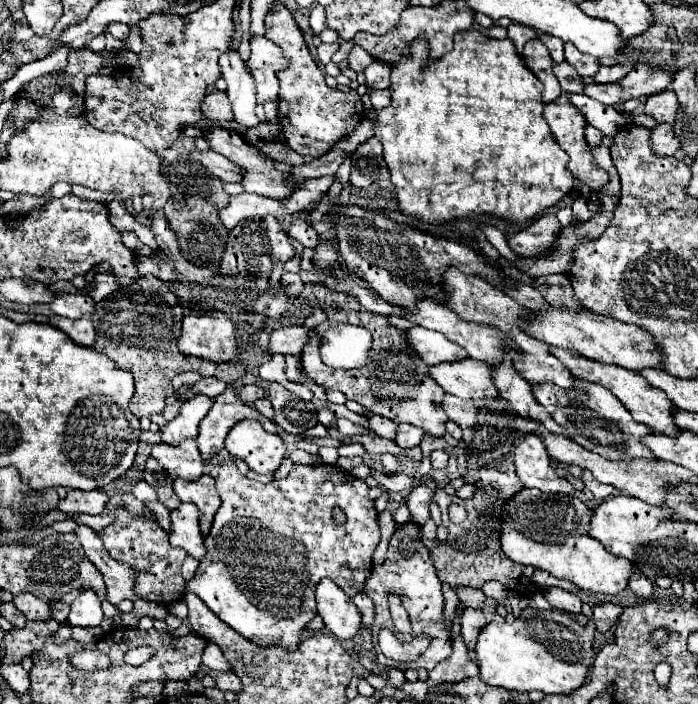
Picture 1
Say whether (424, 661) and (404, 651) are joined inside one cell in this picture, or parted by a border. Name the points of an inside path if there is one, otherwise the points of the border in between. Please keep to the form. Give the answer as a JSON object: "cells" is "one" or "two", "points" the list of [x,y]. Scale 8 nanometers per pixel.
{"cells":"two","points":[[382,652],[384,656],[401,663],[416,661],[430,648],[430,639],[427,637],[427,634],[420,634],[412,640]]}

